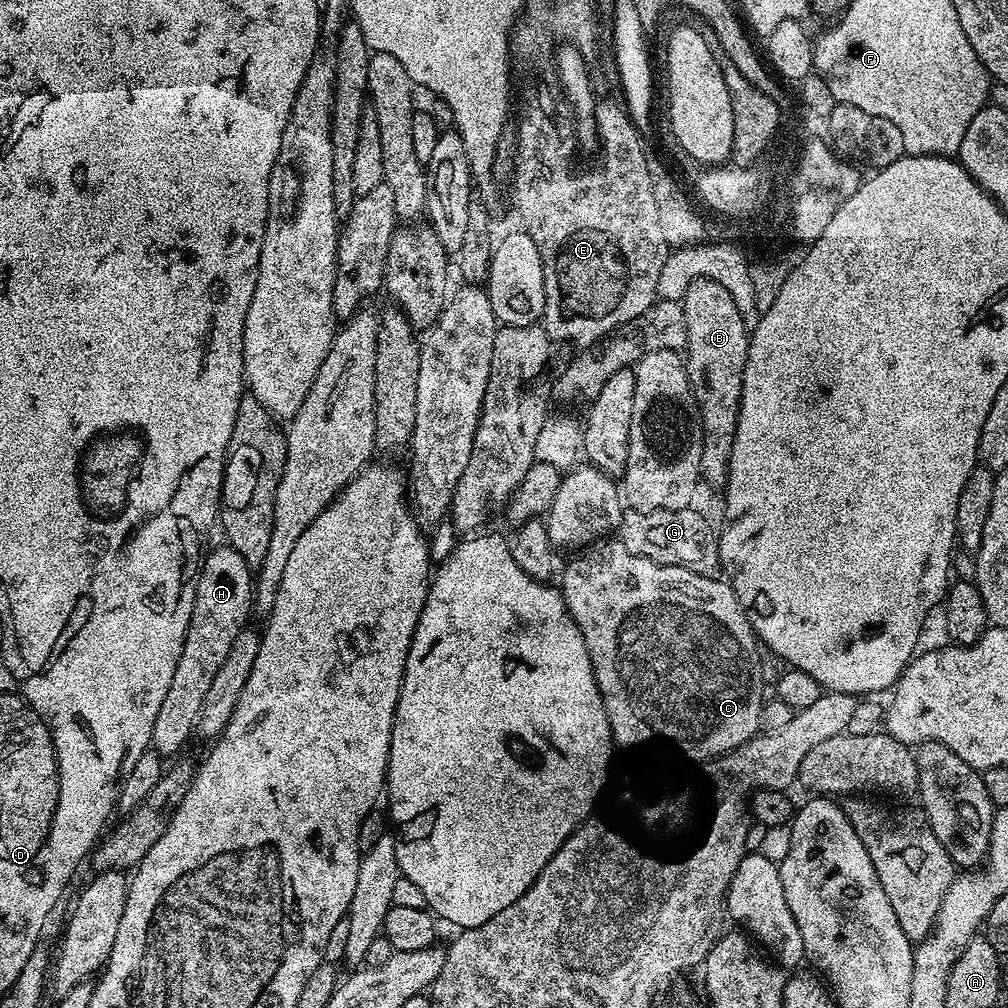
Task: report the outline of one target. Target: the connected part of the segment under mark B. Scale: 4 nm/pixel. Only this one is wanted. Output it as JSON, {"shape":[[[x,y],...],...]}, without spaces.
{"shape":[[[698,278],[690,282],[680,303],[687,327],[685,368],[699,406],[703,428],[702,455],[699,459],[701,481],[725,487],[728,481],[730,451],[740,413],[741,382],[748,353],[749,331],[726,286],[713,279]]]}

